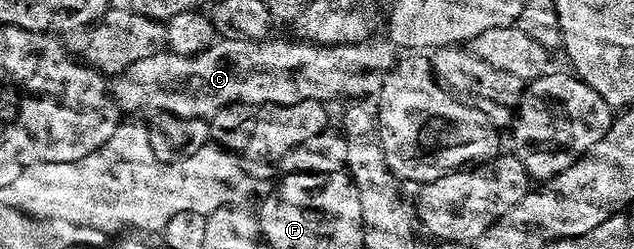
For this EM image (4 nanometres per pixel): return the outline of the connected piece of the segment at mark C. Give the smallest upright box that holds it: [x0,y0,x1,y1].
[110,38,397,120]

